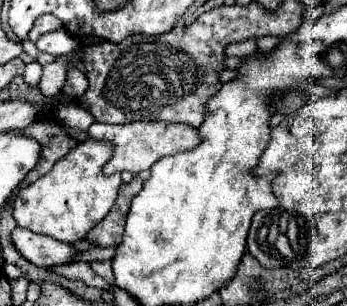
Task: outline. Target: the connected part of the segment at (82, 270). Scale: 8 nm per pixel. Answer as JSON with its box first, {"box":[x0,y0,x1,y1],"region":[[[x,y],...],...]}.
{"box":[51,262,109,290],"region":[[[75,262],[75,264],[65,264],[65,266],[57,266],[57,268],[51,268],[55,270],[57,274],[65,276],[65,278],[79,278],[83,280],[85,284],[89,286],[97,286],[97,288],[103,288],[103,290],[109,290],[109,282],[101,276],[97,276],[91,266],[87,262]]]}

